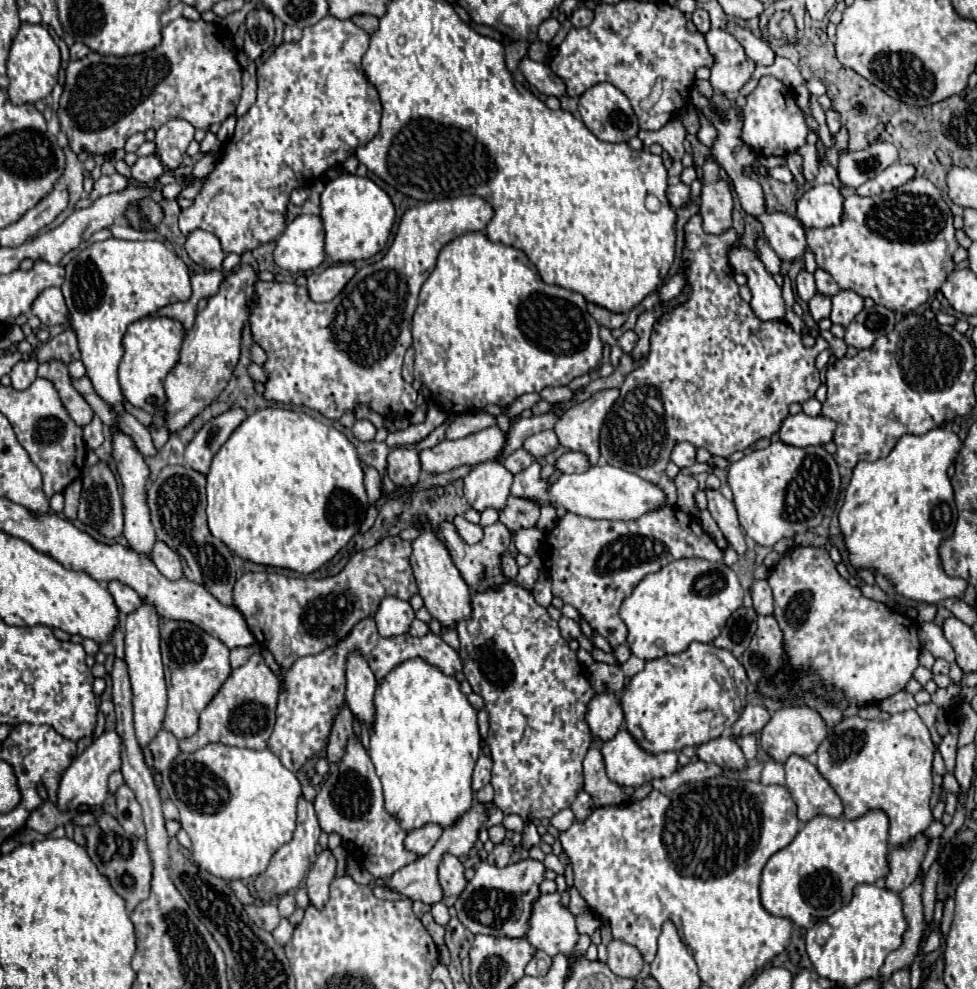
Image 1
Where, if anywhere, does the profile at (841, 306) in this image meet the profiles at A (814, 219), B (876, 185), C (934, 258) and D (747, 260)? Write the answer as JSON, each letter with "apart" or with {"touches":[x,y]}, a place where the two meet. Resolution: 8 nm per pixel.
{"A":"apart","B":"apart","C":{"touches":[853,291]},"D":"apart"}

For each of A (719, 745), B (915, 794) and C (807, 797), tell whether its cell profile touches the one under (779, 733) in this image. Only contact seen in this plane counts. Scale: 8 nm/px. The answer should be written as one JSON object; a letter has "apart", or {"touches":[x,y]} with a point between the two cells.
{"A":"apart","B":{"touches":[822,741]},"C":{"touches":[795,754]}}

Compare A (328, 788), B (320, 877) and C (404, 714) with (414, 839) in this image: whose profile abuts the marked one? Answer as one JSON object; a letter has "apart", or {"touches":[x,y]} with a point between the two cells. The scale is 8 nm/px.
{"A":{"touches":[409,849]},"B":"apart","C":{"touches":[427,823]}}

